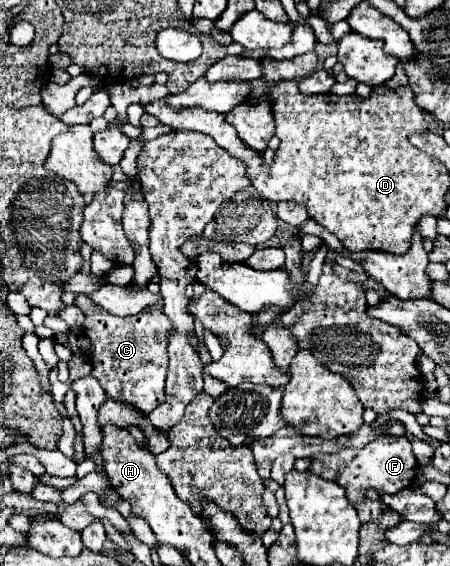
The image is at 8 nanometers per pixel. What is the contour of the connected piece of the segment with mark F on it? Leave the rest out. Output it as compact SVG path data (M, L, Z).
M382 436L360 450L348 446L340 448L334 454L318 454L312 458L308 472L340 484L346 490L348 502L352 502L352 506L358 506L366 500L366 490L370 488L378 494L396 494L398 490L410 488L416 480L418 462L412 454L412 444L406 436Z

